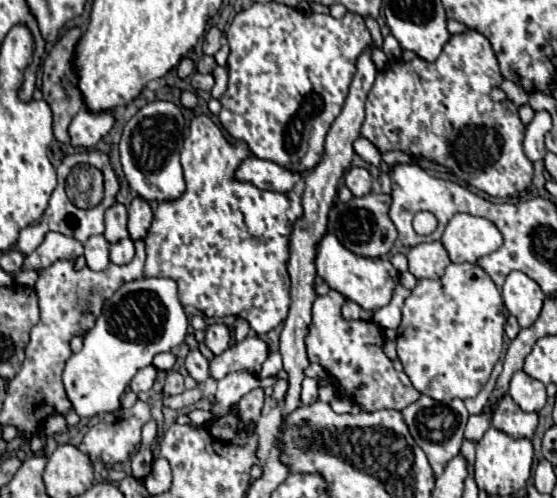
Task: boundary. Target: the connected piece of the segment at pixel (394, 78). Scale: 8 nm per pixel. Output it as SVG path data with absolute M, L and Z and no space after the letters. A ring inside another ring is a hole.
M474 30L454 34L434 64L426 64L416 56L410 62L390 62L384 70L378 72L365 104L366 120L362 126L362 136L368 138L382 154L388 150L402 150L414 158L436 158L434 162L448 166L454 176L466 180L478 190L484 190L496 198L510 198L532 184L534 166L524 154L522 140L526 126L518 116L518 108L512 100L494 102L490 96L492 88L500 86L500 82L502 74L498 70L498 60L490 42ZM436 112L444 114L446 136L436 134L432 128L432 118Z

